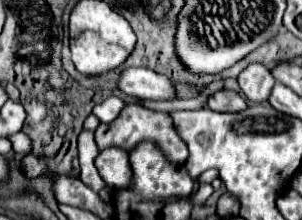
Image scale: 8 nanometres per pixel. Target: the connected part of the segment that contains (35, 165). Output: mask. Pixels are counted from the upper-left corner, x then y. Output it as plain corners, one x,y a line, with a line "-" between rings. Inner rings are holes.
28,154
28,156
24,156
24,172
28,178
36,178
42,172
46,172
46,164
42,160
38,160
36,156

